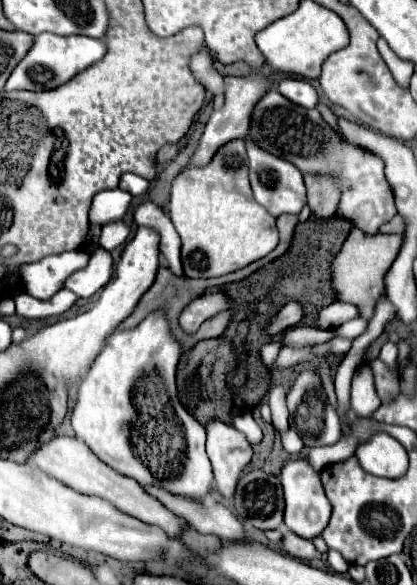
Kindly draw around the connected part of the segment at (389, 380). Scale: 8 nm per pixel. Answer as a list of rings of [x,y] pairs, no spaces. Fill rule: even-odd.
[[[372,360],[370,362],[372,372],[374,372],[374,380],[376,380],[376,392],[380,396],[382,402],[392,400],[398,390],[400,390],[400,370],[398,368],[390,368],[386,366],[382,360]]]

